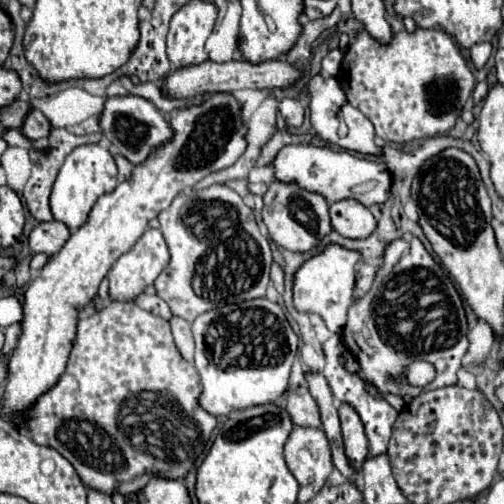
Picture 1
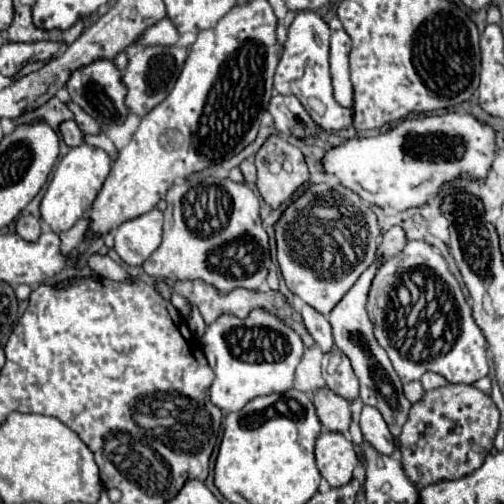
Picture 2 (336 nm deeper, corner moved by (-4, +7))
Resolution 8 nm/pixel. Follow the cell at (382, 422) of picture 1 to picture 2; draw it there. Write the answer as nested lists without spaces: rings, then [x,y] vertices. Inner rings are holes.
[[[303,305],[301,315],[303,315],[303,323],[305,323],[309,335],[311,335],[313,341],[319,345],[319,349],[321,349],[323,353],[333,351],[335,343],[333,343],[331,325],[329,325],[327,317],[321,315],[321,313],[317,313],[317,311],[315,311],[313,307],[309,307],[309,305]]]

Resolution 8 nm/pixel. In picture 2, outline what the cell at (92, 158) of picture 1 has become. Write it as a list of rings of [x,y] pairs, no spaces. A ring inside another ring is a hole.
[[[87,143],[69,149],[69,153],[61,159],[59,167],[55,169],[53,179],[49,181],[49,187],[41,201],[41,219],[45,221],[45,225],[49,225],[51,231],[55,233],[71,229],[91,209],[109,171],[111,171],[111,157],[103,149]]]

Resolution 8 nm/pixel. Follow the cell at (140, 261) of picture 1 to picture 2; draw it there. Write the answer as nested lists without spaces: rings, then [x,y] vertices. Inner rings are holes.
[[[153,209],[115,229],[115,251],[127,265],[141,265],[159,245],[163,233],[163,213]]]

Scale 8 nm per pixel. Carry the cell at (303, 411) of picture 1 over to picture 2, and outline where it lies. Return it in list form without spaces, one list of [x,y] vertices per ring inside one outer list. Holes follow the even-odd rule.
[[[329,387],[313,391],[313,405],[321,425],[327,431],[345,433],[349,429],[349,423],[351,423],[349,403],[343,397],[335,395]]]

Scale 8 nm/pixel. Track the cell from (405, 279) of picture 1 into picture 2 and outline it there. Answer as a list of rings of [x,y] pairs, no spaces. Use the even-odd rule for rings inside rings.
[[[409,241],[399,255],[395,255],[391,259],[385,259],[381,263],[373,281],[387,281],[389,283],[389,281],[393,281],[393,277],[397,277],[397,273],[405,273],[405,279],[409,279],[409,273],[413,273],[413,277],[421,277],[421,291],[425,293],[425,309],[421,311],[421,321],[417,321],[417,325],[413,329],[407,327],[407,321],[397,321],[397,309],[393,309],[393,313],[389,313],[389,305],[385,305],[385,309],[381,309],[381,313],[377,313],[377,333],[375,333],[375,337],[377,337],[379,345],[387,351],[399,379],[403,383],[417,381],[427,371],[443,375],[449,383],[475,383],[481,377],[485,377],[487,371],[489,371],[487,357],[485,357],[485,351],[487,351],[485,349],[485,337],[483,337],[481,329],[475,325],[475,321],[471,317],[471,305],[465,301],[457,279],[447,269],[445,259],[437,251],[433,251],[433,247],[429,243]]]

